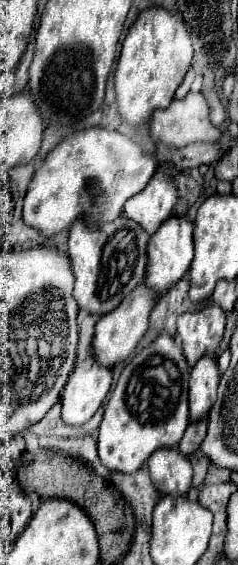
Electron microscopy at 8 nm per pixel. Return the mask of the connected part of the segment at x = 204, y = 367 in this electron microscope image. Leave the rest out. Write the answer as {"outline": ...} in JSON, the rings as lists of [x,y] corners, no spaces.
{"outline":[[[207,355],[207,359],[199,359],[199,363],[191,371],[189,379],[189,413],[191,421],[201,421],[209,415],[213,403],[217,401],[221,373],[217,369],[217,359]]]}

